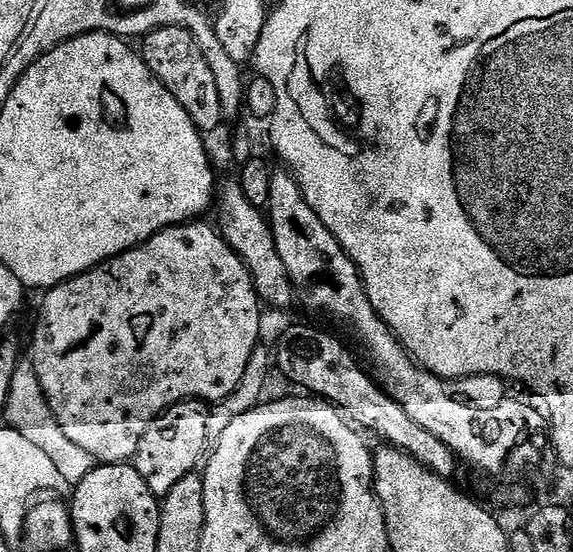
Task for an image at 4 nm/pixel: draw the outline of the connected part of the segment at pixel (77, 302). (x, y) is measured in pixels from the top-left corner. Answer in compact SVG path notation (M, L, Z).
M192 220L183 222L179 226L167 226L160 234L155 234L140 246L134 246L103 262L100 266L86 270L75 278L52 286L42 295L43 307L39 310L39 319L35 322L35 335L31 338L31 358L29 365L37 372L37 380L41 384L43 394L47 398L49 408L61 424L61 432L69 436L75 444L85 448L95 457L99 464L127 464L134 459L137 448L141 444L141 436L165 413L170 406L178 402L198 400L208 404L218 404L227 398L241 384L241 376L245 376L245 368L249 368L249 360L253 356L256 346L260 345L259 338L259 306L261 299L255 291L251 273L247 265L240 260L237 252L223 238L222 233L207 220Z

